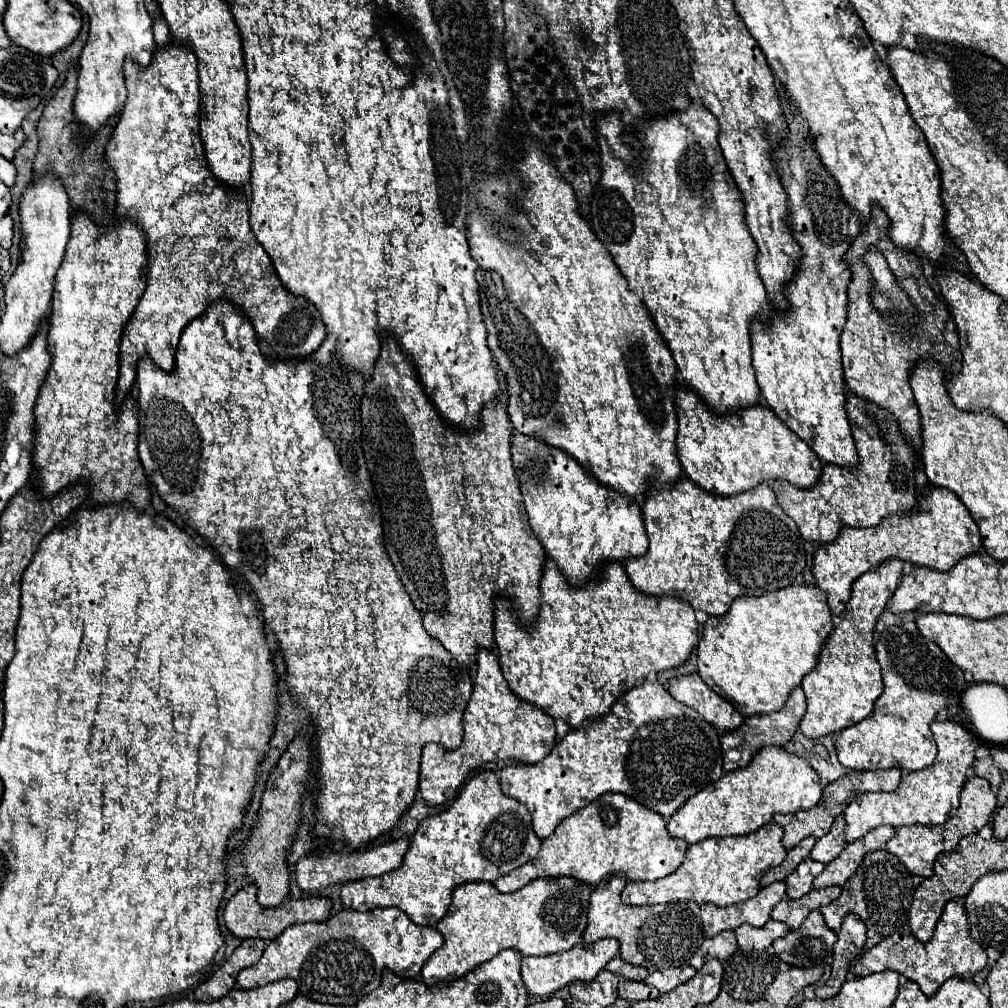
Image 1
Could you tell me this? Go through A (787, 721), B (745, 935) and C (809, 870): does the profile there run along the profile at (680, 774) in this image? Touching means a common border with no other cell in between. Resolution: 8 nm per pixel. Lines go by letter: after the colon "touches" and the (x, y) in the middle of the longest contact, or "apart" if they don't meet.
A: touches (722, 752)
B: apart
C: apart

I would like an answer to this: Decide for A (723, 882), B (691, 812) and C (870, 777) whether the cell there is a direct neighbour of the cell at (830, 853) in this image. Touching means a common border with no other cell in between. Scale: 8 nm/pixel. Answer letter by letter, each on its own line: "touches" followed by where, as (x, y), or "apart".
A: apart
B: apart
C: touches (830, 827)

